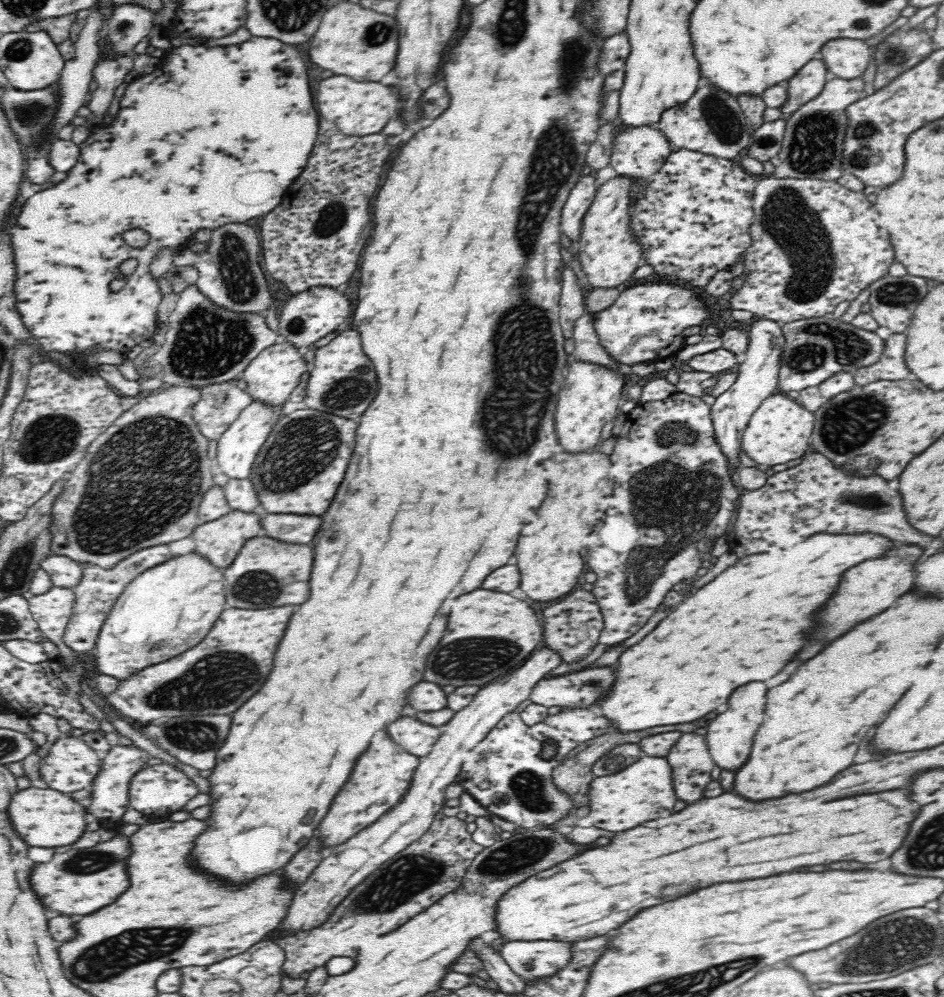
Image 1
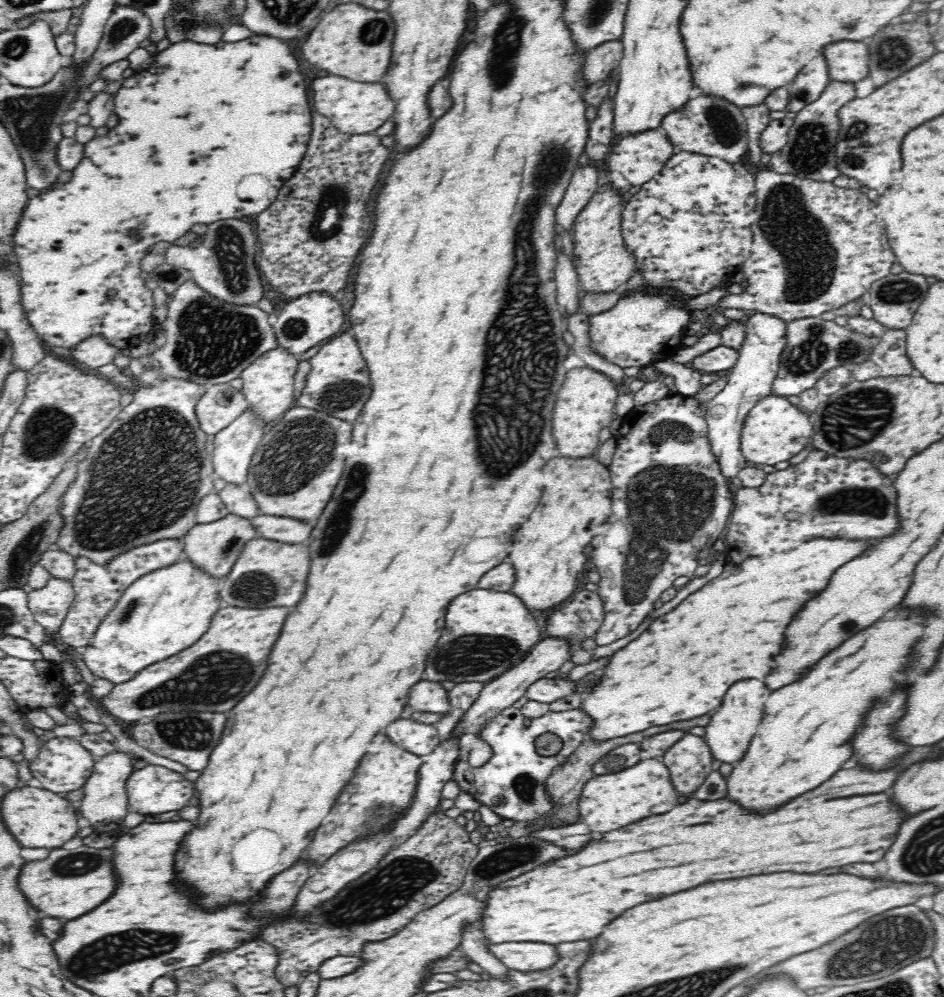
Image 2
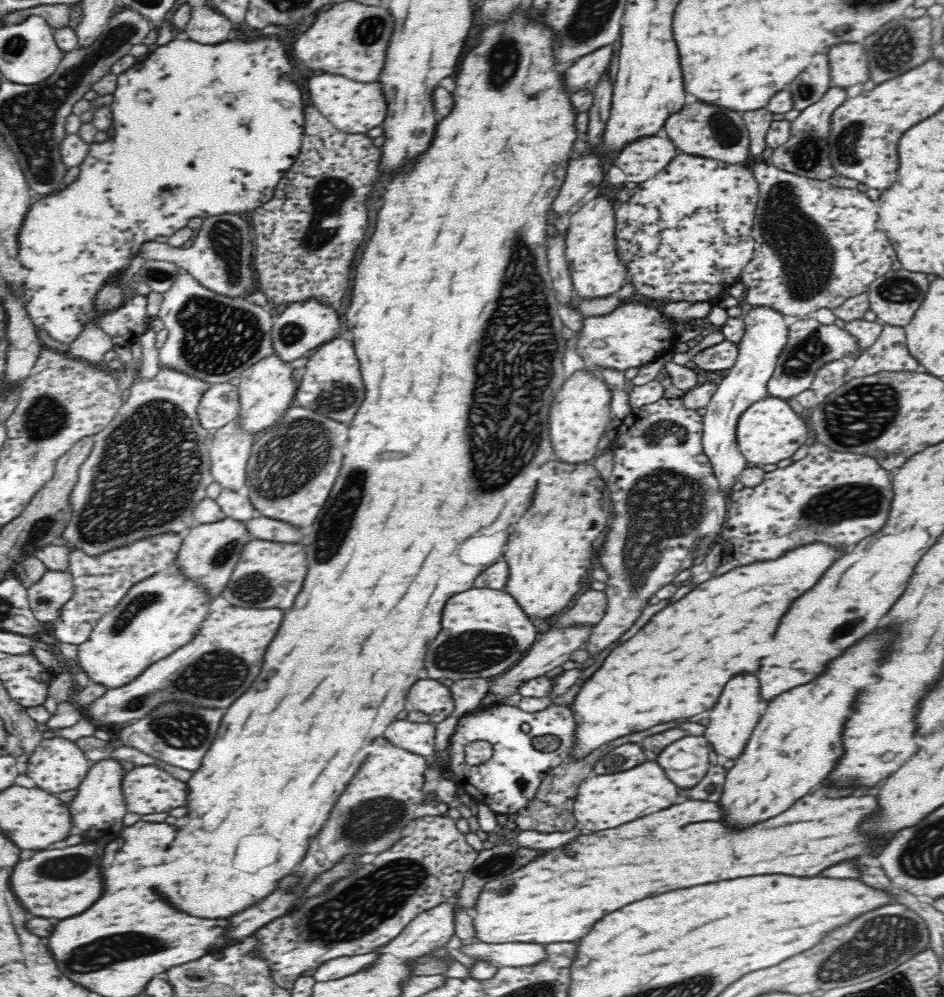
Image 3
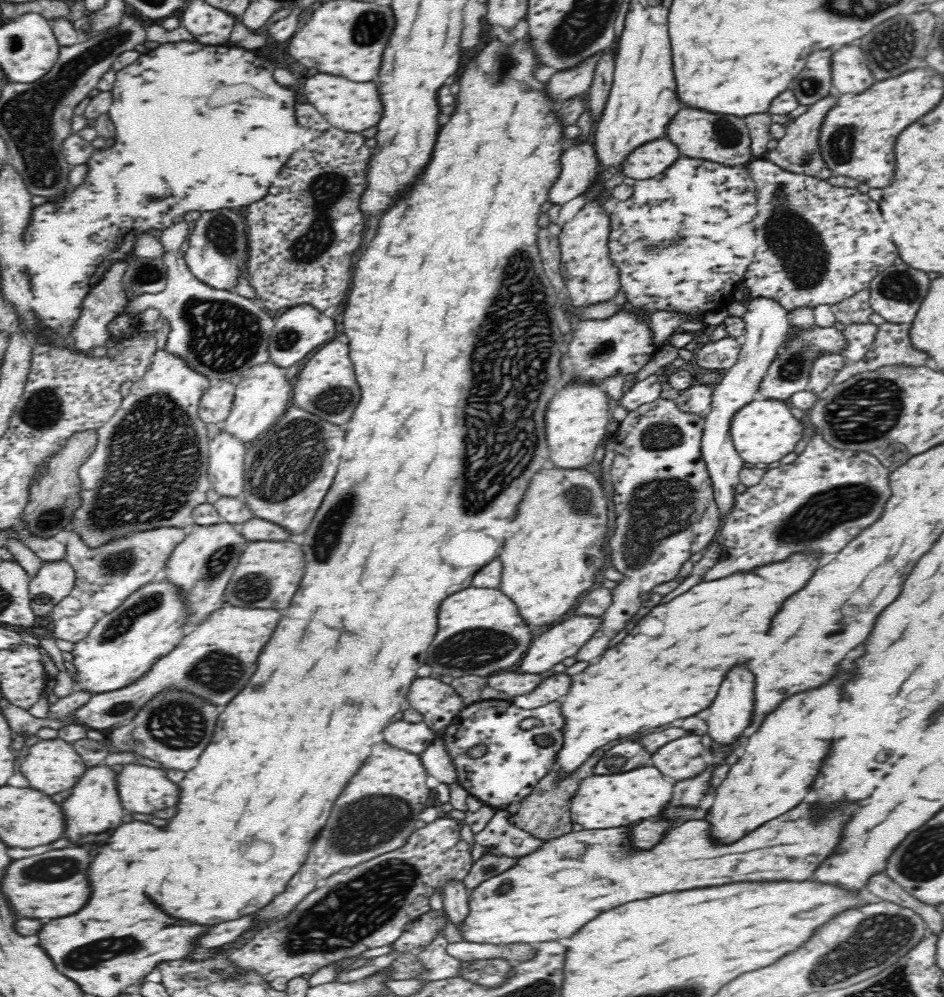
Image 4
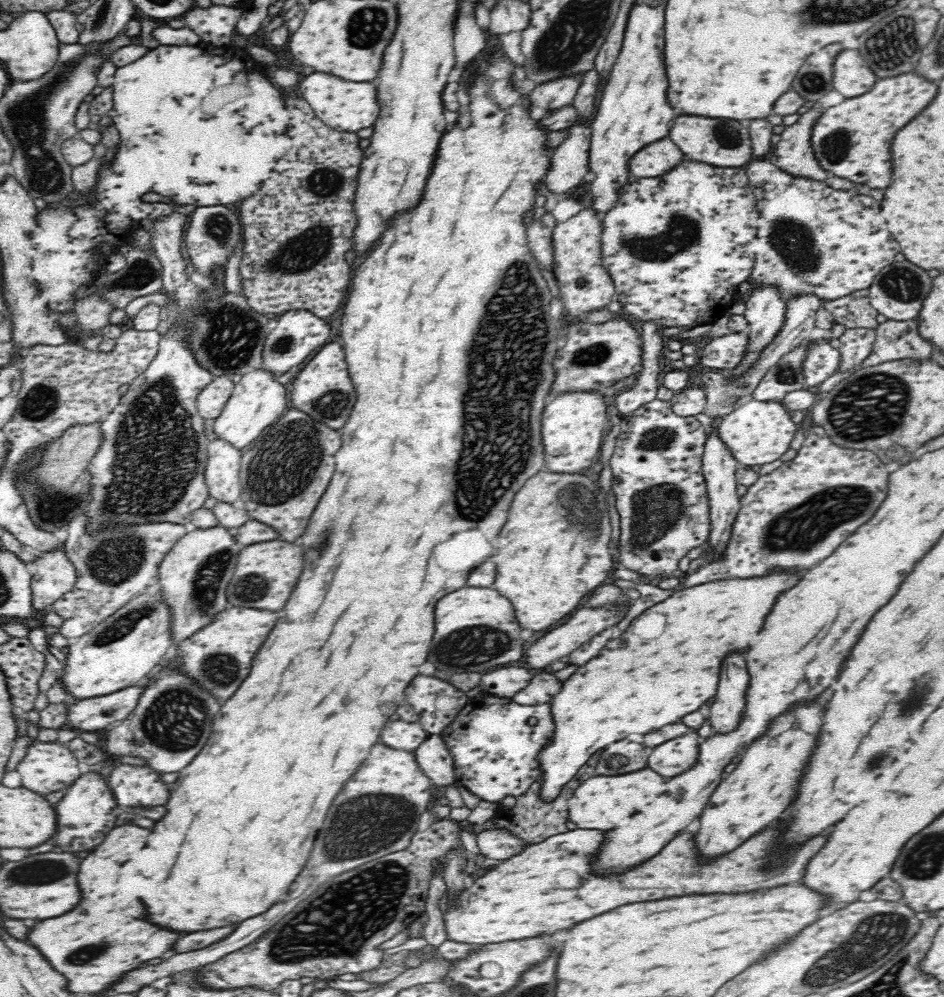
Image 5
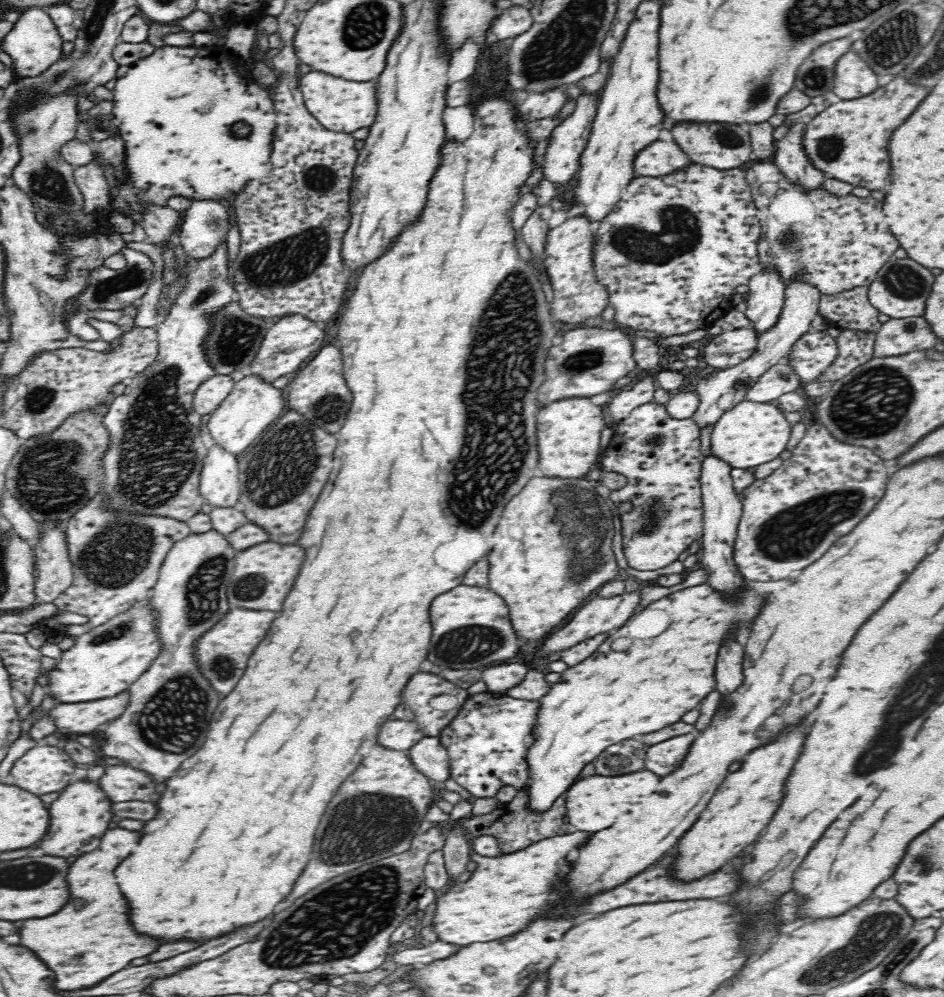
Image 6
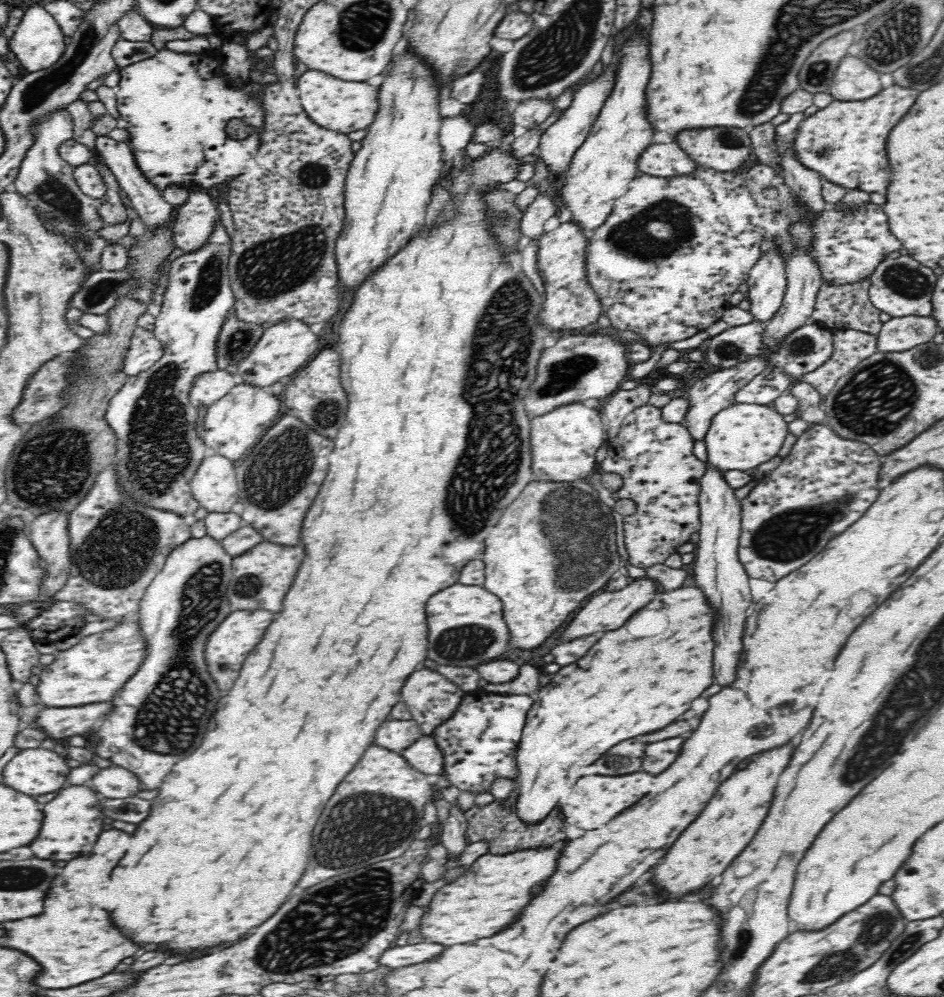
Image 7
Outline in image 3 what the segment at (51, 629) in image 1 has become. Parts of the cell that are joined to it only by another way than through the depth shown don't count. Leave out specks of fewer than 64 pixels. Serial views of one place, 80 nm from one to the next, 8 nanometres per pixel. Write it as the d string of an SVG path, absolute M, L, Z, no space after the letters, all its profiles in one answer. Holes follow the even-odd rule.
M47 570L44 576L28 589L30 608L36 620L41 623L54 622L72 595L73 582L70 572Z

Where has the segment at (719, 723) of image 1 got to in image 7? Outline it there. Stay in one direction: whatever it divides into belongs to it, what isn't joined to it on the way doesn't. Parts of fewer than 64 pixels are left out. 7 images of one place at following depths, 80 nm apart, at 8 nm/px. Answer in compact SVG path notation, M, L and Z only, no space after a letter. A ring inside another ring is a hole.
M706 462L704 476L700 476L699 515L701 526L699 542L694 550L694 574L697 586L706 592L708 602L718 610L718 622L714 628L714 676L716 684L730 686L736 680L736 668L742 654L742 630L746 622L746 610L752 602L746 569L738 559L741 532L741 502L736 499L734 489L726 482L724 470Z

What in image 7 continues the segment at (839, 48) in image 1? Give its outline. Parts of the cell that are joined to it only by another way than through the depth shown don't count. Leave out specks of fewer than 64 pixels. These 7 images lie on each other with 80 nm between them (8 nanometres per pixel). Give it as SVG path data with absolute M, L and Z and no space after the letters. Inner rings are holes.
M844 56L836 68L829 92L836 101L848 101L866 100L880 90L880 73L856 56Z

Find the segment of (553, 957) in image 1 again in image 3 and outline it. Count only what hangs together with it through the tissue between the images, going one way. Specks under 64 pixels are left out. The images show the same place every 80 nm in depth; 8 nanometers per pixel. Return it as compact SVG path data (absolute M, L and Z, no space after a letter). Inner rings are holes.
M480 941L472 946L462 946L461 949L474 960L489 960L502 967L529 967L548 958L546 946L534 942L489 944Z

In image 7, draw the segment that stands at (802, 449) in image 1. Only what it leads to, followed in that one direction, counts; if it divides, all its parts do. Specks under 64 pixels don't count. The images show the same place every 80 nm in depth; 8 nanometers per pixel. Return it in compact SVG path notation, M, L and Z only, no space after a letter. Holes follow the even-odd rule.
M738 403L718 412L705 436L708 463L720 470L750 470L778 456L789 424L770 405Z

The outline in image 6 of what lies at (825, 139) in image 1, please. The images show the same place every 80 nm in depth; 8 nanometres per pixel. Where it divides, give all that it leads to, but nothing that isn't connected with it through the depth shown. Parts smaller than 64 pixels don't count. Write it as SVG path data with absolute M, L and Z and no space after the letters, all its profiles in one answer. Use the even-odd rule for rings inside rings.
M798 122L784 129L785 135L775 142L776 150L770 160L782 171L782 174L793 183L804 188L822 187L826 174L811 163L803 147L805 126Z

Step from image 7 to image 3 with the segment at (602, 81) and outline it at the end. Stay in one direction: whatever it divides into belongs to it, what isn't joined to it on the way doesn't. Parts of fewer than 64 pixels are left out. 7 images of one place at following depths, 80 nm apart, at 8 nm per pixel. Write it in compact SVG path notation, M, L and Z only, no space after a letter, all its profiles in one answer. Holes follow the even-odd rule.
M592 152L569 162L564 186L552 203L551 210L563 221L567 221L570 211L581 203L585 194L606 183L602 172L602 162Z

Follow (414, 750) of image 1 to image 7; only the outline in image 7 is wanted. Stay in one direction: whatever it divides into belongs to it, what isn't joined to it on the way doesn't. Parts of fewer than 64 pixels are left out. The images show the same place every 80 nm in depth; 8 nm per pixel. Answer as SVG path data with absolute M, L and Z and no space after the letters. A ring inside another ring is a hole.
M388 720L376 732L376 744L400 752L414 744L422 736L422 731L414 720Z

